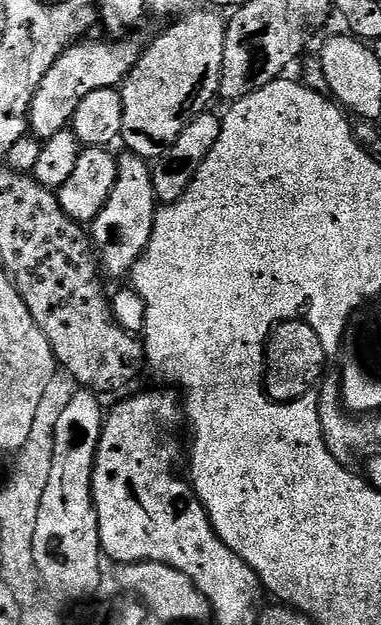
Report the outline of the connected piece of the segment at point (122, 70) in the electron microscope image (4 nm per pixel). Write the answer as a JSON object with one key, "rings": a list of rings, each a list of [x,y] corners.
{"rings":[[[129,38],[105,39],[109,40],[86,39],[84,42],[74,43],[72,48],[65,49],[55,66],[47,70],[43,82],[39,82],[39,90],[35,90],[29,111],[29,127],[38,140],[44,142],[55,134],[66,131],[79,102],[83,102],[87,94],[100,88],[117,88],[141,57],[142,45],[137,45],[133,40],[125,40]]]}

